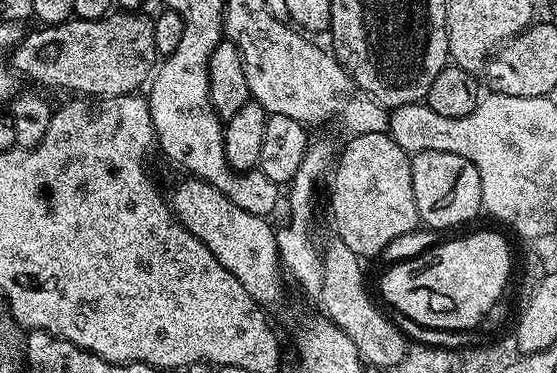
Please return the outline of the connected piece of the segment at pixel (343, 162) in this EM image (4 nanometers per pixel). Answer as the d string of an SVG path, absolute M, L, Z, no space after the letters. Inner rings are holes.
M373 132L372 134L360 134L359 136L351 135L350 141L342 148L342 153L337 153L336 163L332 168L332 177L334 181L330 184L330 216L334 219L334 228L337 239L344 242L344 246L348 246L348 250L352 250L360 258L366 256L378 256L385 250L389 244L397 242L401 236L406 236L414 227L419 227L418 211L416 210L416 194L412 194L412 166L410 165L411 153L405 152L400 146L396 146L396 142L386 132Z

